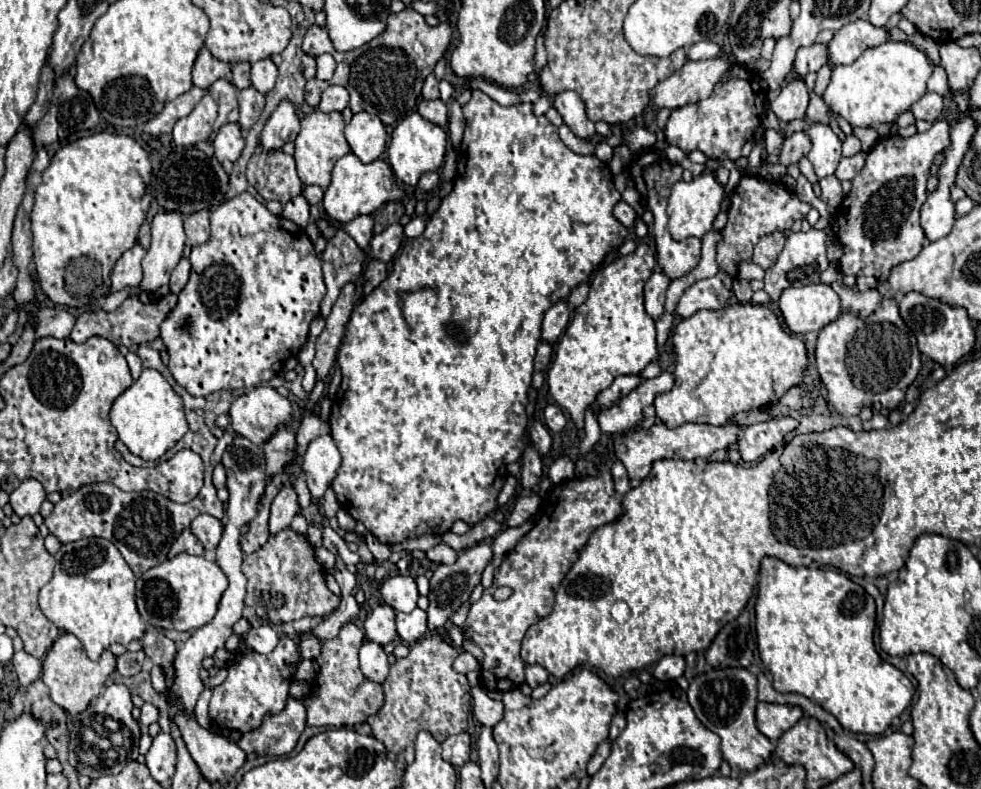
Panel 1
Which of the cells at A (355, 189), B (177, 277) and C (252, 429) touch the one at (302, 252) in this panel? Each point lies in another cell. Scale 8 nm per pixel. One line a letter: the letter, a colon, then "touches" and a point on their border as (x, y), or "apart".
A: apart
B: touches (189, 276)
C: touches (253, 387)

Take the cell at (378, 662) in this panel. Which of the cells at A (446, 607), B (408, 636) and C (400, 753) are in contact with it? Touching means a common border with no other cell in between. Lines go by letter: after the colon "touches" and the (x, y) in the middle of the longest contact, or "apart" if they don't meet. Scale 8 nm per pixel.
A: apart
B: apart
C: touches (388, 674)

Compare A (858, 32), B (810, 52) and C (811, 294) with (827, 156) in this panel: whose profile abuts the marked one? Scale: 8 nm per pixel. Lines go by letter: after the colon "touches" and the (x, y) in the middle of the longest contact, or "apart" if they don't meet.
A: apart
B: apart
C: apart

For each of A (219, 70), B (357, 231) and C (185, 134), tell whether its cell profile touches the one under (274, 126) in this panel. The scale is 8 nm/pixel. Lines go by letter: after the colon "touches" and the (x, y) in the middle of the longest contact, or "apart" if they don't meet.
A: apart
B: apart
C: apart

